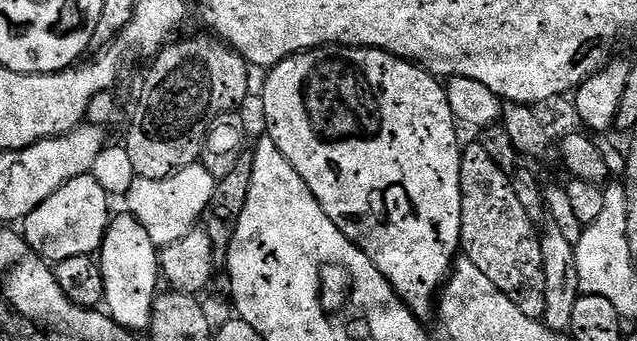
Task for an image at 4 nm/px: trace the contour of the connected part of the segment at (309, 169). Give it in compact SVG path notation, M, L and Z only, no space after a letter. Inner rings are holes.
M324 46L313 50L302 50L299 54L281 60L281 64L270 67L267 83L263 86L263 118L267 121L266 137L272 138L281 148L285 160L293 164L293 168L305 180L309 192L325 208L325 216L341 228L344 236L354 246L361 248L373 264L389 280L399 299L416 318L427 320L432 316L433 307L437 302L437 295L442 291L461 250L461 141L459 142L460 127L455 121L453 112L449 108L449 100L444 83L422 66L399 58L395 54L387 54L384 50L373 50L366 46Z

